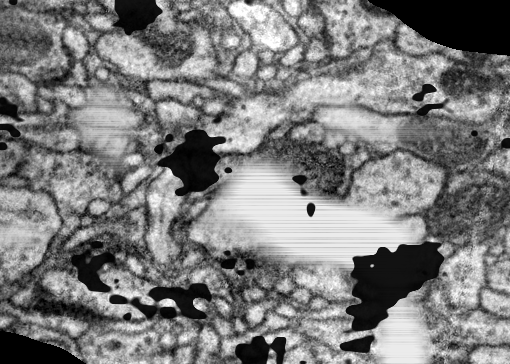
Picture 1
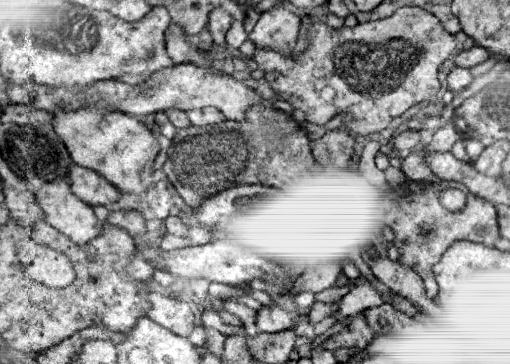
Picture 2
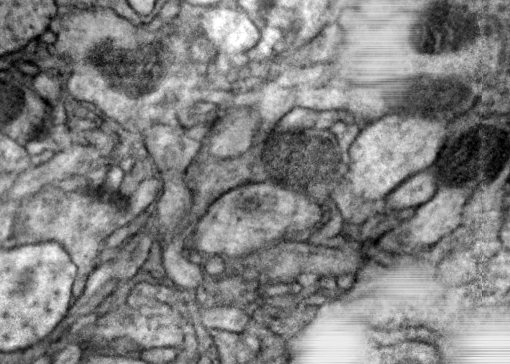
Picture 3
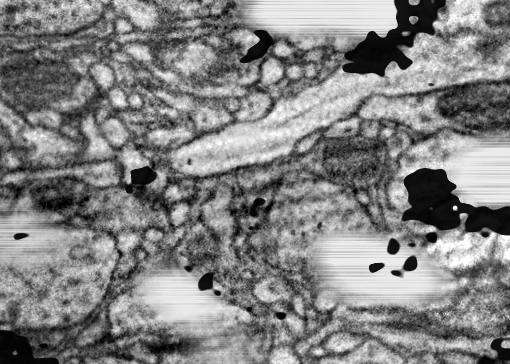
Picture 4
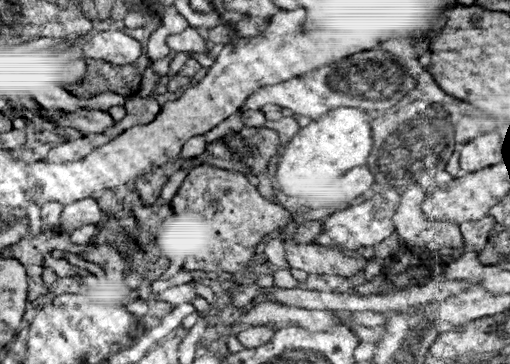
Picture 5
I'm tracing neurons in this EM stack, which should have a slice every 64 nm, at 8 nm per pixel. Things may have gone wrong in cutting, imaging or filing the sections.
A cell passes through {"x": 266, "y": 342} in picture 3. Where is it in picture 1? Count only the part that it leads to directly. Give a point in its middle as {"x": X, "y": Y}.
{"x": 225, "y": 328}

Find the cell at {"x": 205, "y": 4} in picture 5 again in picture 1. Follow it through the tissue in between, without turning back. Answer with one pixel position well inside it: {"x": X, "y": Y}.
{"x": 313, "y": 24}

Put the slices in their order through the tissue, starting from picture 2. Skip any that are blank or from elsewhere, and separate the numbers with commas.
2, 3, 1, 4, 5

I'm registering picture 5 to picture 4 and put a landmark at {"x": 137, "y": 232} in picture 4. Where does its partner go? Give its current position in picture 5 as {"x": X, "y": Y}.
{"x": 44, "y": 254}

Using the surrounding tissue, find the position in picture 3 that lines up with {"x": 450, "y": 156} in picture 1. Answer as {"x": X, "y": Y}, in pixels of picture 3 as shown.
{"x": 438, "y": 109}

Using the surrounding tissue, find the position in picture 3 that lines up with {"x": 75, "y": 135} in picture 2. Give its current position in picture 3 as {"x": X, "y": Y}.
{"x": 434, "y": 135}

